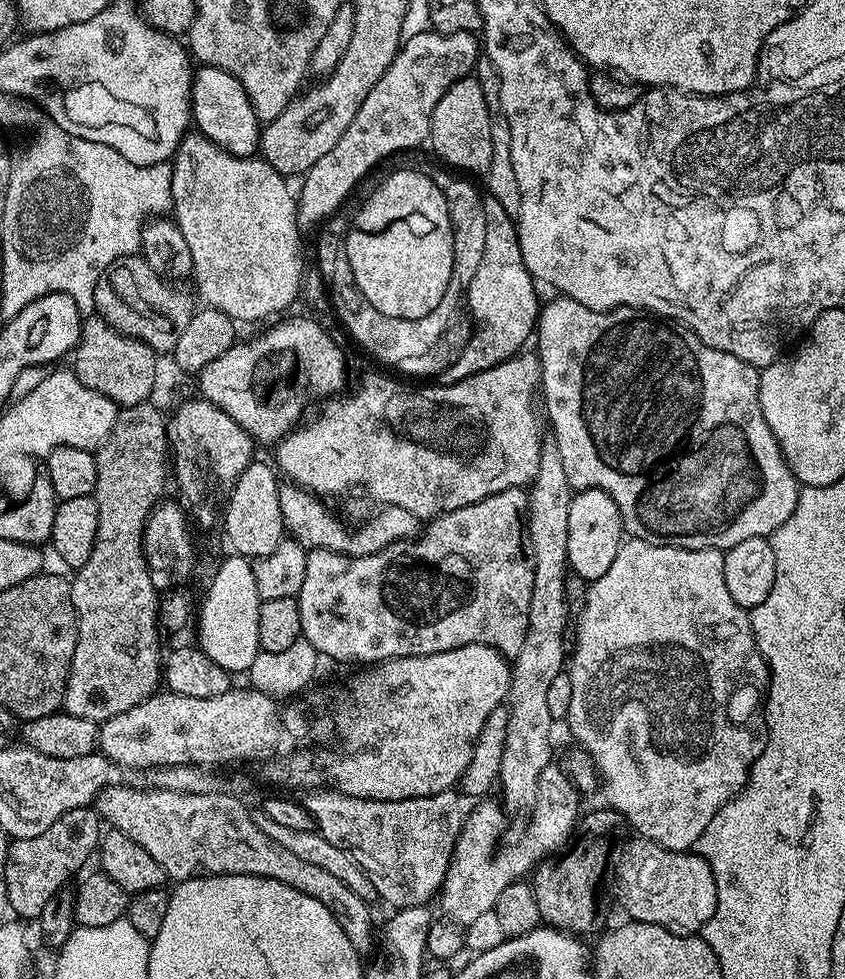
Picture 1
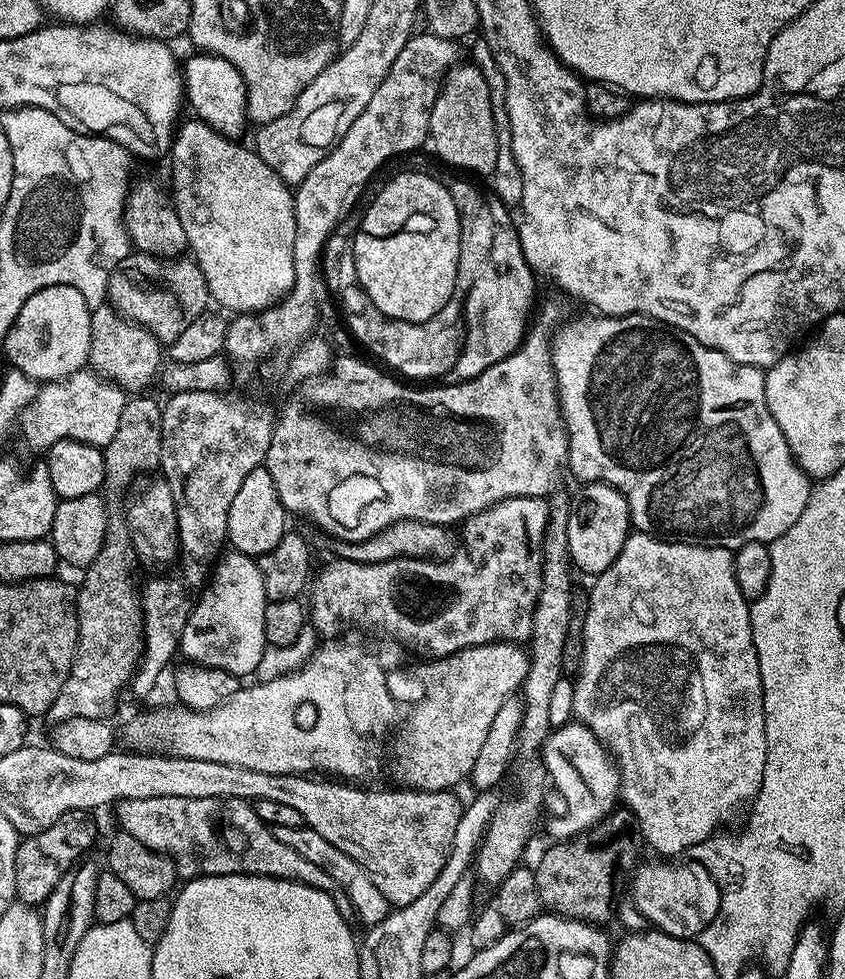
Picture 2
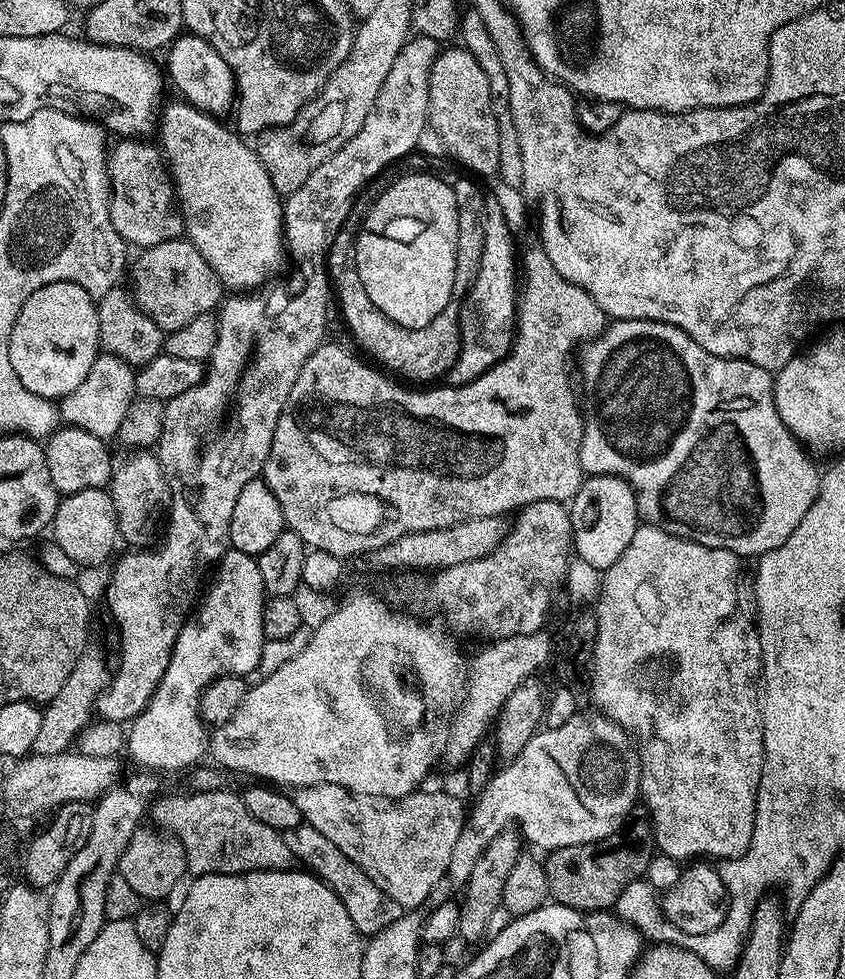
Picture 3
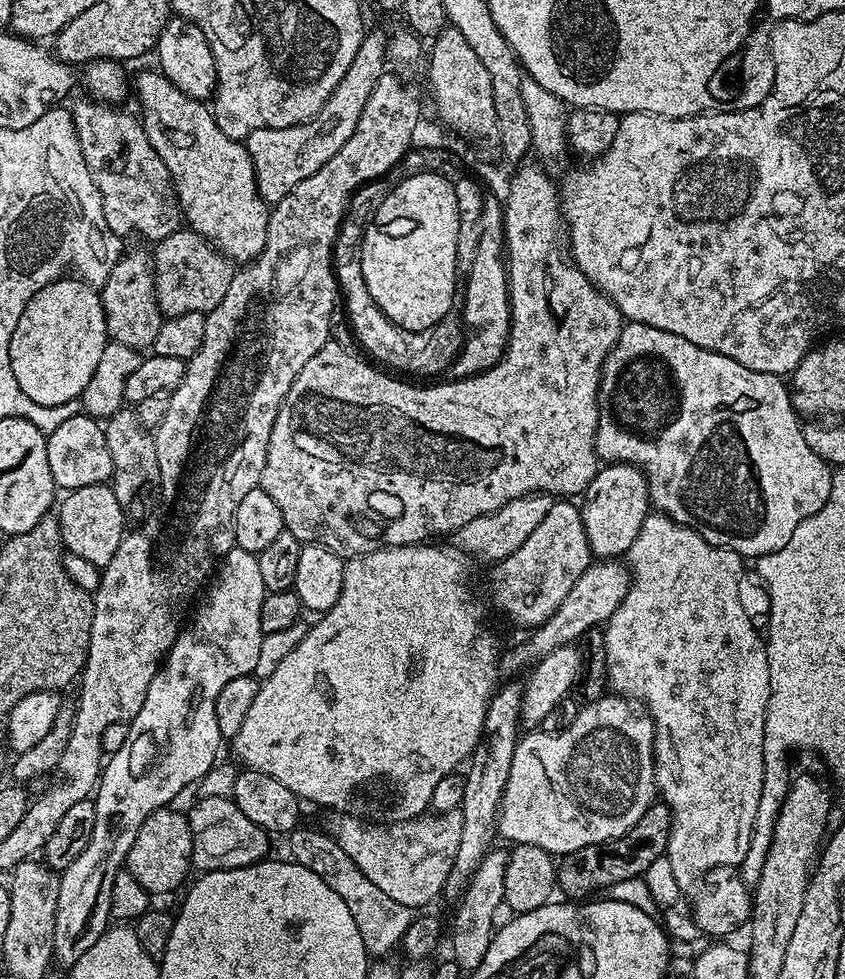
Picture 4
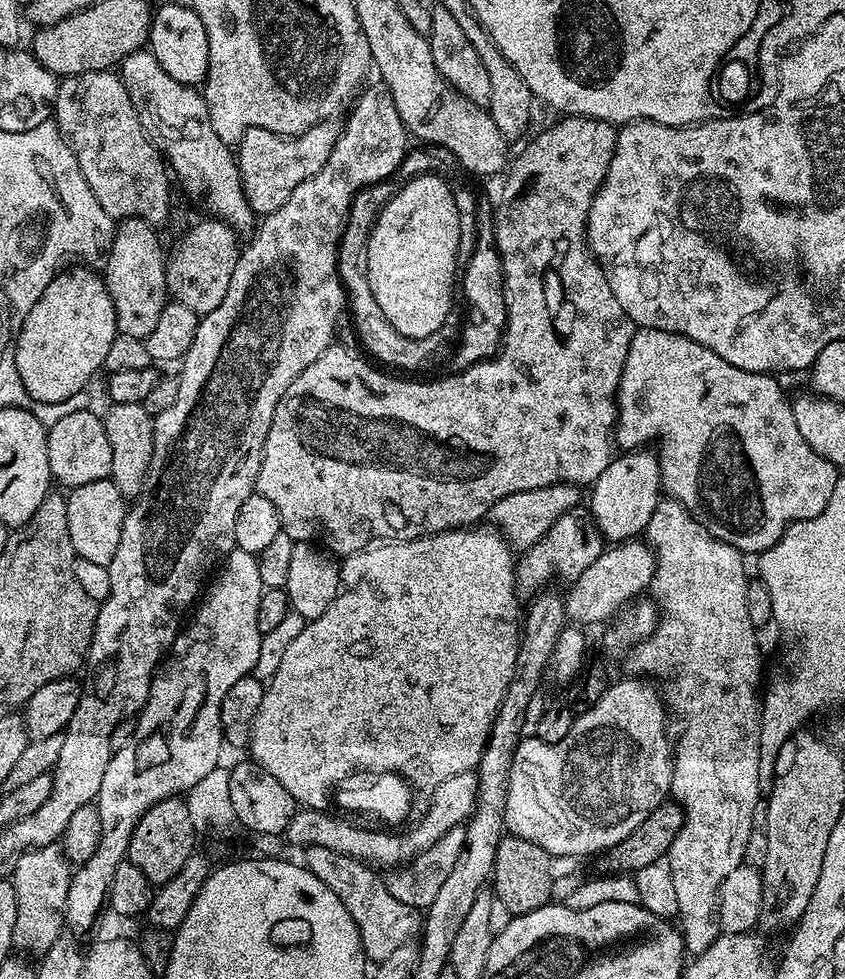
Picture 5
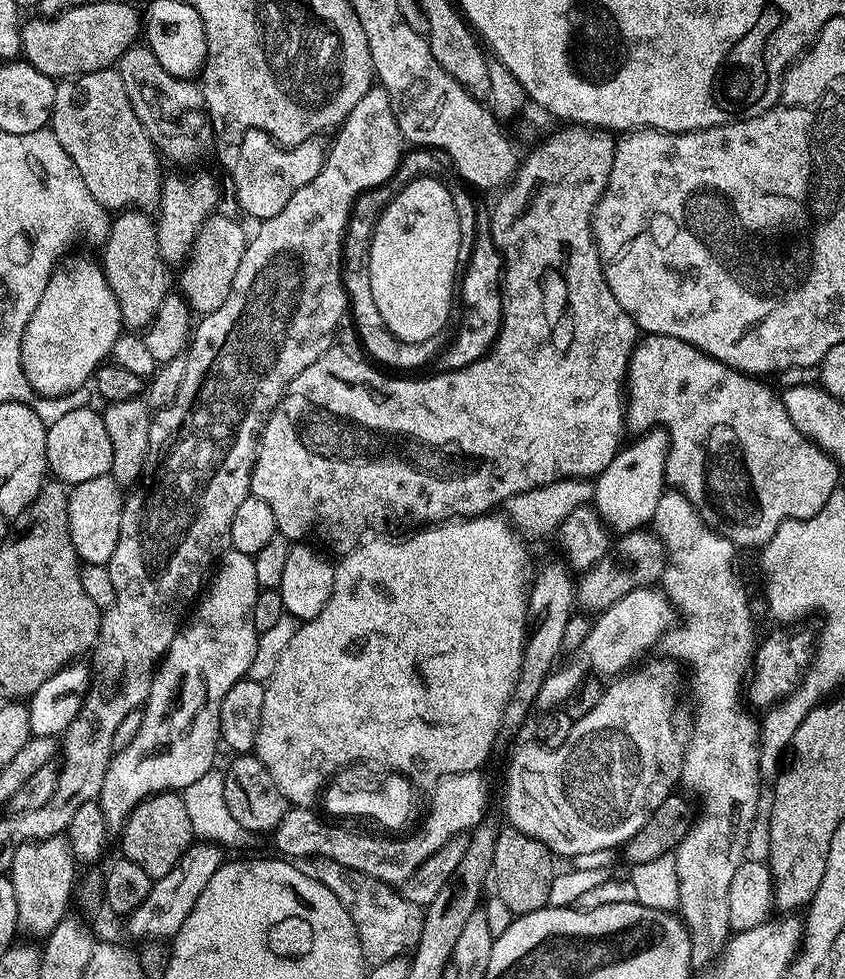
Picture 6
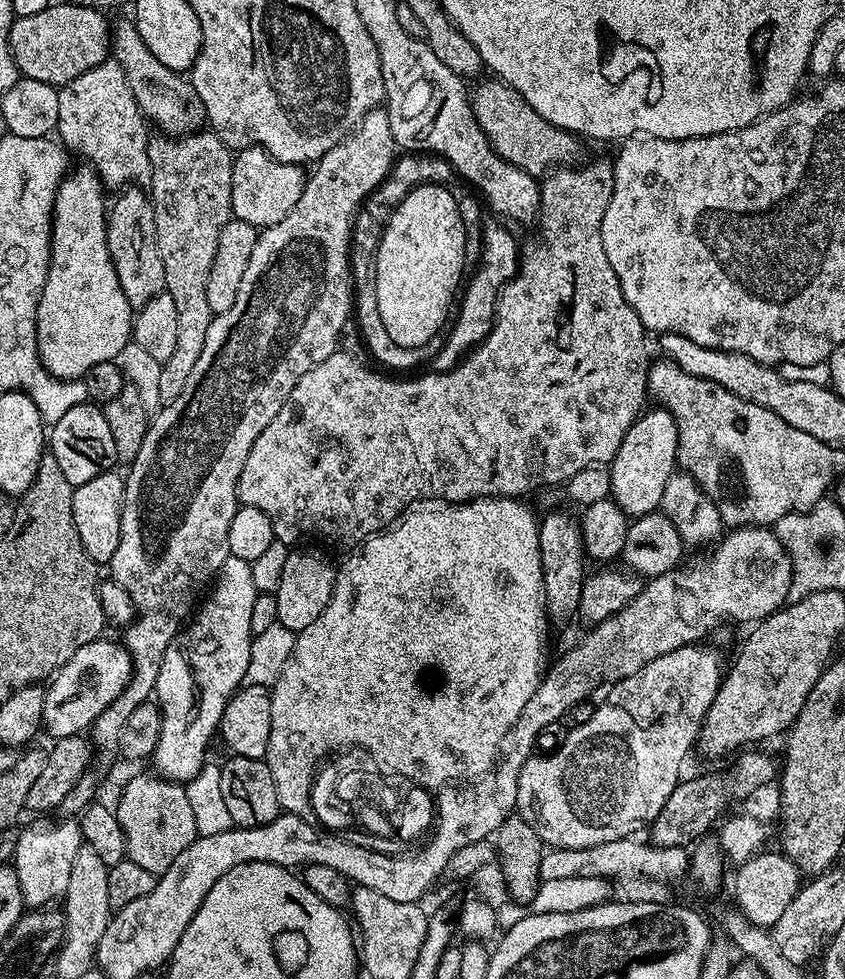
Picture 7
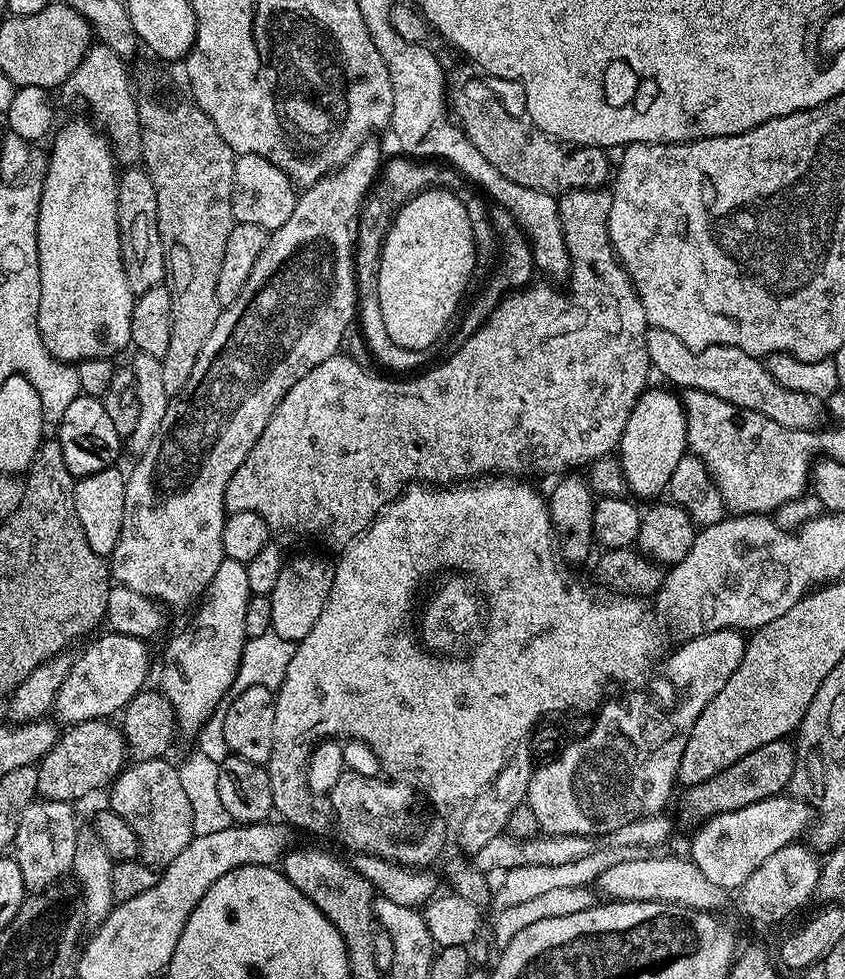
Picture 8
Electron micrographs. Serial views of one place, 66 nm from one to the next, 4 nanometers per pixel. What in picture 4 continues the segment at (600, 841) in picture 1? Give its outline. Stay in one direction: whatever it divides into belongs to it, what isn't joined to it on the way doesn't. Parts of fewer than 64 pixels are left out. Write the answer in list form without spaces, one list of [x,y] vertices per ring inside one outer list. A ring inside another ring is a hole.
[[[654,802],[646,810],[646,814],[642,814],[642,818],[638,818],[638,822],[632,828],[629,835],[620,836],[616,840],[607,840],[604,844],[595,844],[594,846],[586,846],[582,850],[574,850],[568,853],[559,861],[556,870],[556,883],[559,891],[565,892],[568,898],[592,898],[603,890],[610,890],[618,882],[624,882],[627,879],[643,877],[647,869],[658,858],[663,857],[668,850],[668,831],[672,825],[672,811],[668,809],[668,805],[663,802]]]

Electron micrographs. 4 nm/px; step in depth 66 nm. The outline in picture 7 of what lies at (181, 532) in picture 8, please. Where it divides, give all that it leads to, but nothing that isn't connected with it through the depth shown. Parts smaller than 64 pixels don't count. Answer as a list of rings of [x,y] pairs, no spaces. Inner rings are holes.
[[[378,107],[366,113],[359,124],[318,161],[315,167],[311,169],[313,172],[310,172],[307,177],[302,190],[302,198],[298,198],[294,210],[290,210],[290,214],[286,214],[286,218],[282,218],[282,222],[274,222],[274,226],[263,229],[257,235],[254,242],[254,251],[250,253],[250,262],[246,265],[246,274],[242,274],[242,286],[238,286],[238,298],[234,302],[234,306],[230,306],[230,310],[213,315],[210,330],[206,330],[206,346],[202,346],[202,354],[198,357],[198,362],[194,362],[194,370],[190,373],[190,378],[186,382],[186,387],[182,389],[182,394],[178,394],[178,398],[167,401],[151,417],[148,433],[142,442],[142,450],[138,450],[138,454],[132,459],[132,463],[126,472],[120,541],[118,542],[118,550],[114,550],[114,558],[110,565],[111,579],[116,580],[122,586],[126,586],[126,594],[130,594],[130,598],[136,607],[136,619],[123,629],[124,640],[122,639],[122,647],[132,656],[132,677],[128,685],[122,690],[122,694],[118,694],[118,698],[114,702],[110,702],[110,706],[106,706],[98,714],[95,722],[92,723],[90,743],[99,759],[101,756],[102,759],[108,760],[112,755],[115,757],[119,753],[119,734],[122,732],[122,728],[126,726],[126,720],[130,718],[130,714],[134,712],[135,708],[153,699],[158,670],[162,670],[162,658],[166,658],[166,650],[170,646],[170,642],[175,638],[176,633],[181,631],[185,621],[189,619],[194,608],[192,599],[200,591],[202,591],[201,593],[205,591],[206,585],[219,573],[221,566],[229,556],[230,522],[234,519],[238,507],[238,497],[236,495],[238,478],[242,474],[242,466],[246,466],[250,446],[254,446],[258,434],[262,434],[262,430],[266,430],[266,426],[270,426],[270,422],[274,422],[278,410],[282,410],[282,406],[288,401],[288,395],[292,393],[299,380],[318,362],[326,362],[326,358],[330,358],[338,350],[339,344],[336,343],[340,340],[340,331],[343,330],[344,323],[347,320],[349,323],[350,313],[354,308],[352,277],[348,267],[348,247],[352,241],[352,221],[364,199],[388,177],[388,172],[392,169],[397,152],[398,149],[394,142],[394,134],[390,130],[387,111],[383,107]]]

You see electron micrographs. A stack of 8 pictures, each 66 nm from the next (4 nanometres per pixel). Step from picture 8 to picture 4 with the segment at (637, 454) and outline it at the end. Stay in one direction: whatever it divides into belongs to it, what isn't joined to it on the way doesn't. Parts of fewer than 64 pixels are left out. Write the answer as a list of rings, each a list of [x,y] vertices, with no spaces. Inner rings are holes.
[[[609,463],[607,466],[601,467],[596,473],[596,477],[588,483],[588,489],[582,493],[582,501],[579,505],[580,513],[582,514],[582,526],[586,528],[586,538],[588,539],[588,545],[592,551],[593,557],[602,560],[615,560],[623,557],[630,550],[630,546],[634,546],[634,538],[638,538],[638,530],[642,530],[642,522],[650,515],[650,501],[648,498],[648,483],[644,477],[644,473],[640,469],[635,468],[632,464],[613,464]]]

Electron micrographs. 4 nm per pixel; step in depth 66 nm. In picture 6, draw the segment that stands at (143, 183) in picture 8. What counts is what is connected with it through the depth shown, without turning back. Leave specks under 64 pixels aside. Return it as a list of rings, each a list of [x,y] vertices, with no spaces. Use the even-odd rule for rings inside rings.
[[[124,210],[111,217],[108,236],[102,242],[104,260],[102,267],[108,285],[118,298],[123,327],[128,330],[143,330],[148,327],[162,298],[170,290],[168,284],[169,265],[165,264],[158,250],[158,234],[155,219],[149,213],[139,210]]]

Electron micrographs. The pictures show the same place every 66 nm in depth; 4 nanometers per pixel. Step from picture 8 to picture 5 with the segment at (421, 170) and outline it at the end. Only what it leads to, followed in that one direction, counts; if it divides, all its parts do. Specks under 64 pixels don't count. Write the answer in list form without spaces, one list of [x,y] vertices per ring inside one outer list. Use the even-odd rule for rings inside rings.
[[[379,180],[377,184],[366,186],[356,193],[352,199],[352,205],[348,211],[348,219],[344,222],[344,229],[340,232],[340,245],[336,251],[336,269],[340,275],[340,284],[344,287],[347,307],[352,308],[352,324],[364,343],[363,351],[373,361],[392,368],[420,368],[440,348],[439,335],[427,336],[421,340],[406,338],[390,326],[386,314],[382,314],[382,306],[374,302],[374,294],[370,290],[370,274],[368,273],[368,247],[370,246],[370,234],[380,211],[388,204],[387,181]]]

